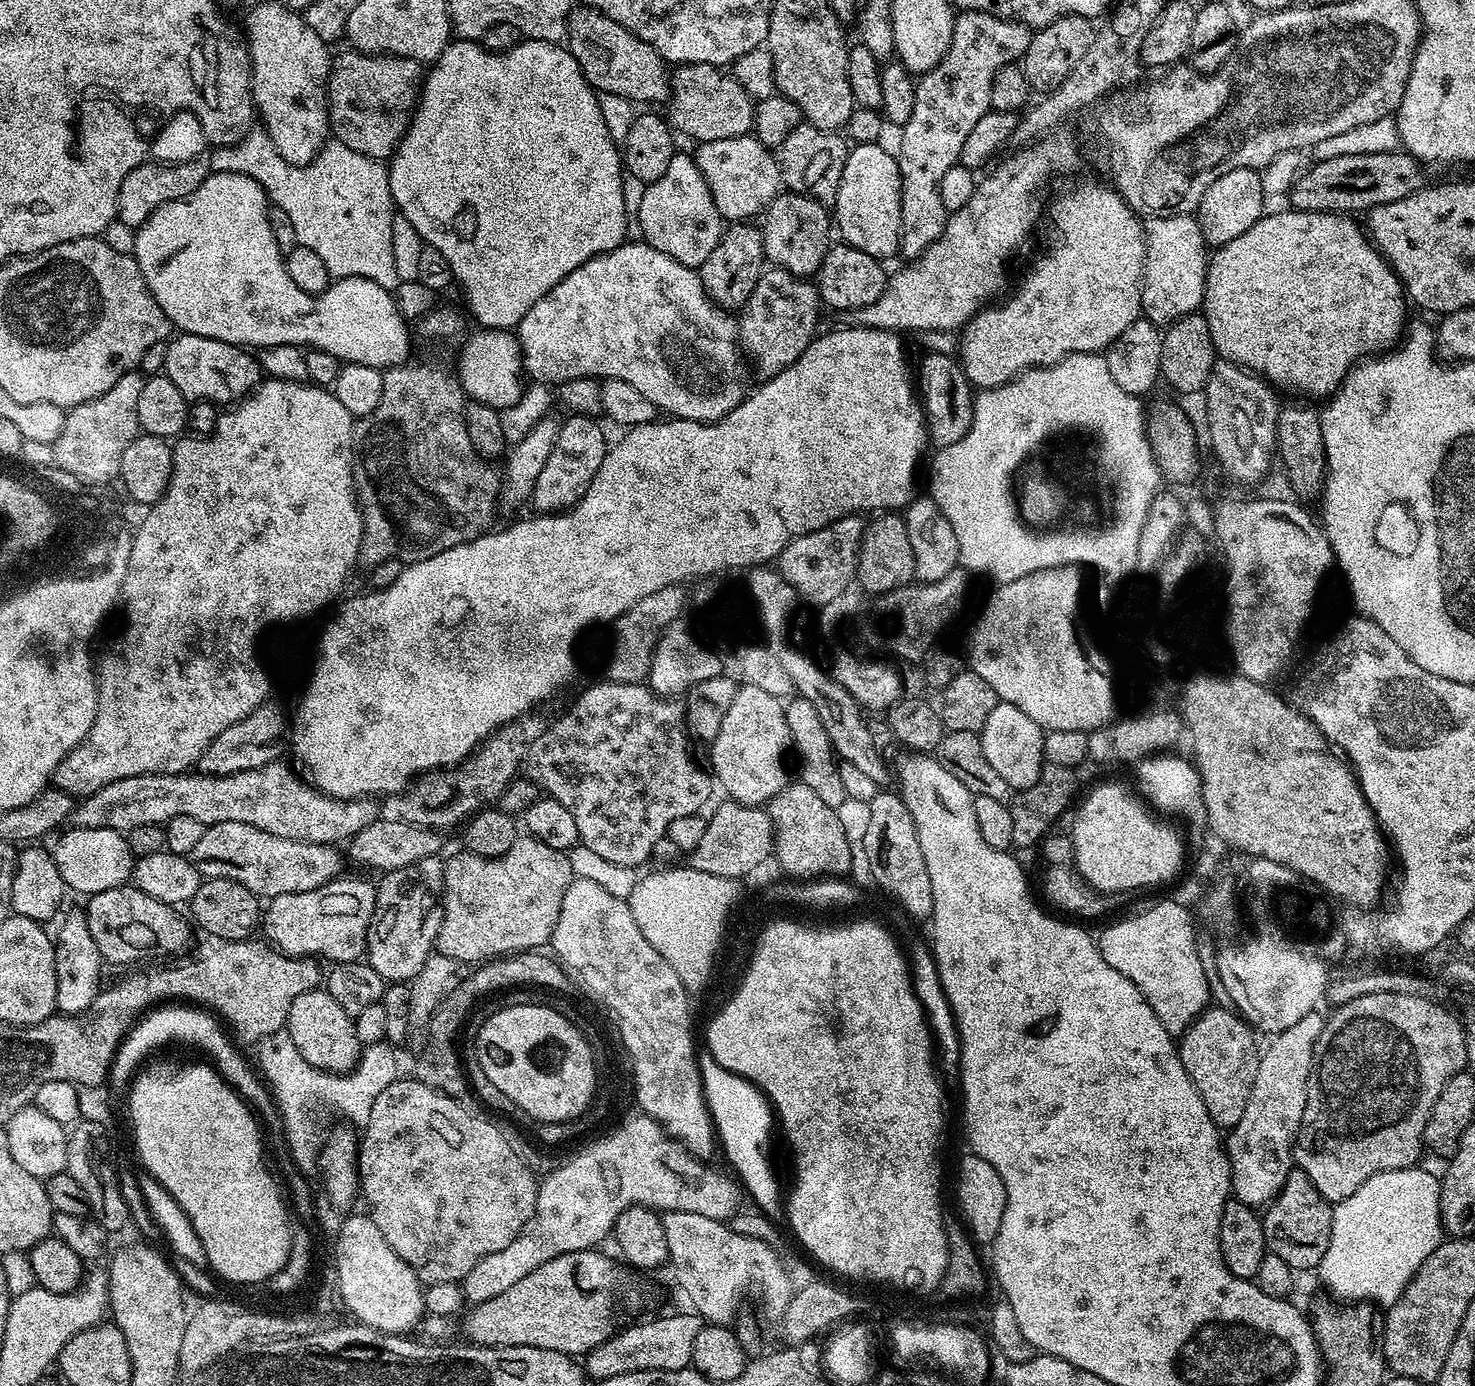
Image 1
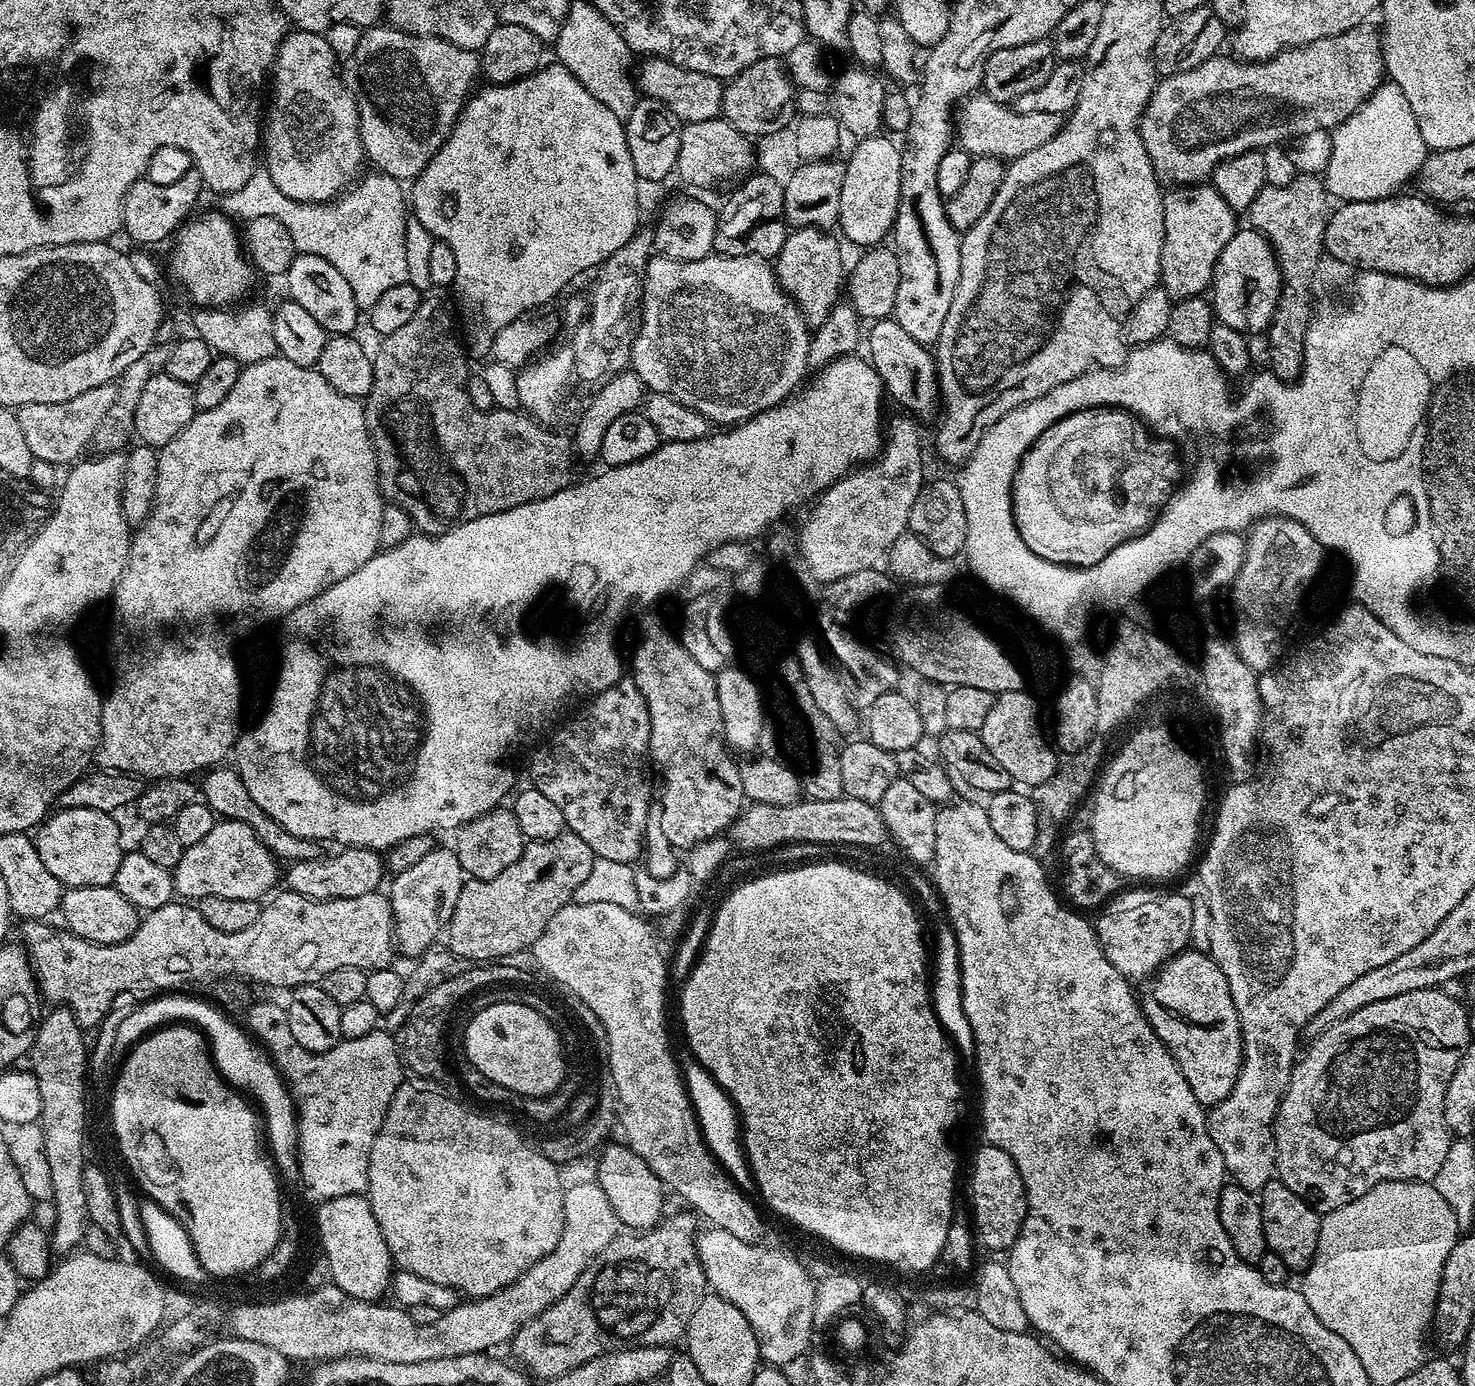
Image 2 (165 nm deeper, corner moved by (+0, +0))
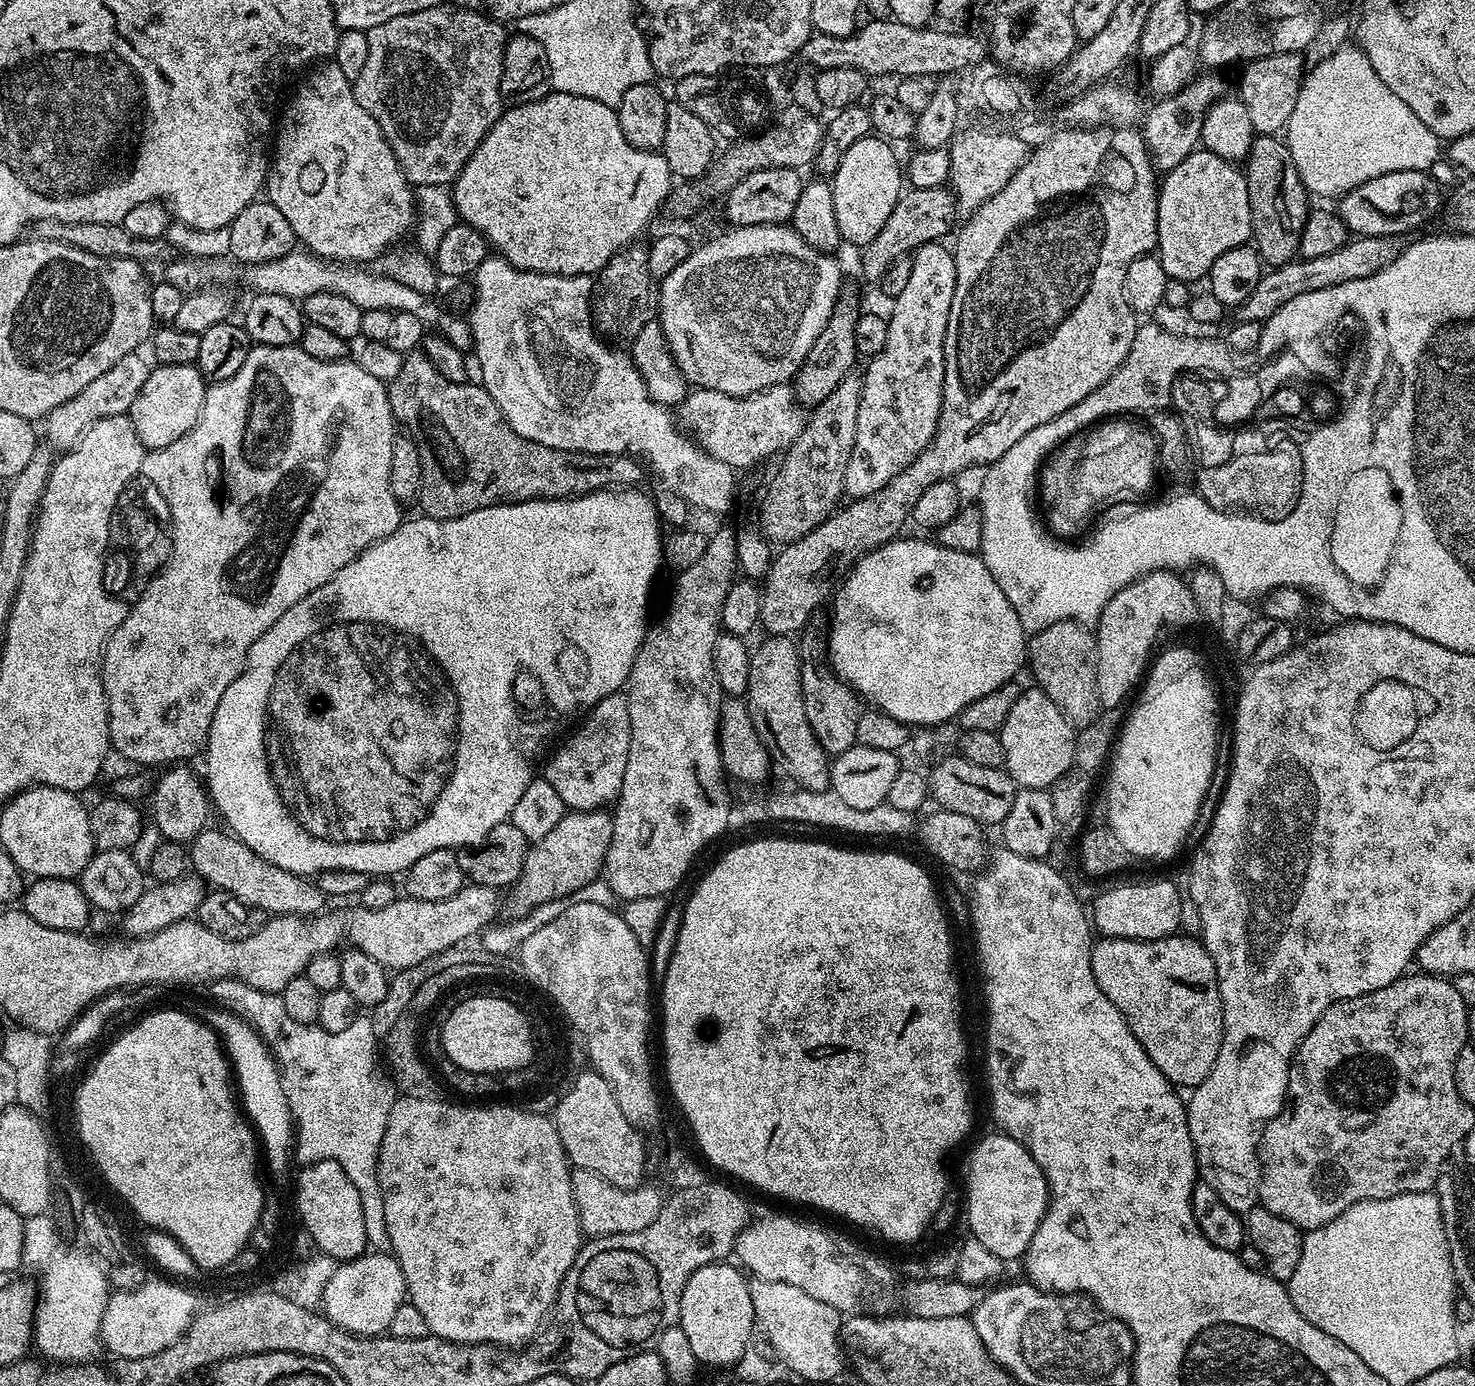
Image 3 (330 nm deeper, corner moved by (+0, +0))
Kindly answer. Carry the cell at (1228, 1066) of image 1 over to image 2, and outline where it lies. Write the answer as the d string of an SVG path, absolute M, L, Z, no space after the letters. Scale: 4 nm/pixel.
M1185 950L1167 960L1159 973L1153 975L1143 988L1144 996L1142 992L1139 1002L1154 1034L1158 1034L1160 1041L1170 1050L1178 1070L1182 1070L1182 1078L1186 1078L1190 1090L1194 1090L1194 1098L1198 1098L1205 1109L1215 1108L1234 1090L1234 1082L1238 1080L1240 1063L1244 1057L1240 1019L1230 994L1230 982L1226 982L1226 974L1222 974L1218 962L1214 962L1208 952Z

